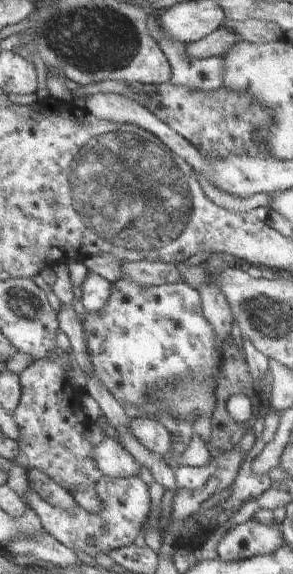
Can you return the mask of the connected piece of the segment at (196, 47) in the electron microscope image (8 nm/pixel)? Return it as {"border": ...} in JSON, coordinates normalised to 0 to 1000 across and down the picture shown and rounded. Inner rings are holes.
{"border":[[[747,45],[734,54],[683,70],[642,75],[635,78],[635,98],[645,105],[761,98],[778,85],[788,85],[788,82],[823,71],[829,70],[805,63],[799,54],[768,45]]]}

